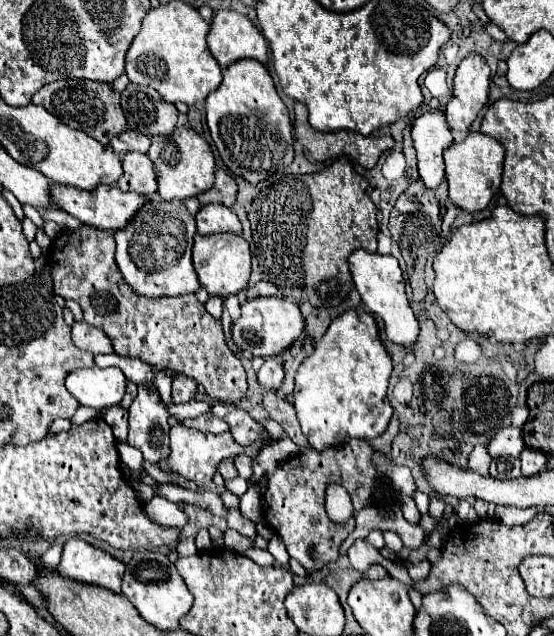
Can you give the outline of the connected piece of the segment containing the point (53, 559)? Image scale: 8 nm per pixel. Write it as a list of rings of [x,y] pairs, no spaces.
[[[54,542],[54,544],[44,552],[42,562],[44,562],[46,566],[58,566],[60,554],[62,554],[62,544],[60,544],[60,542]]]

